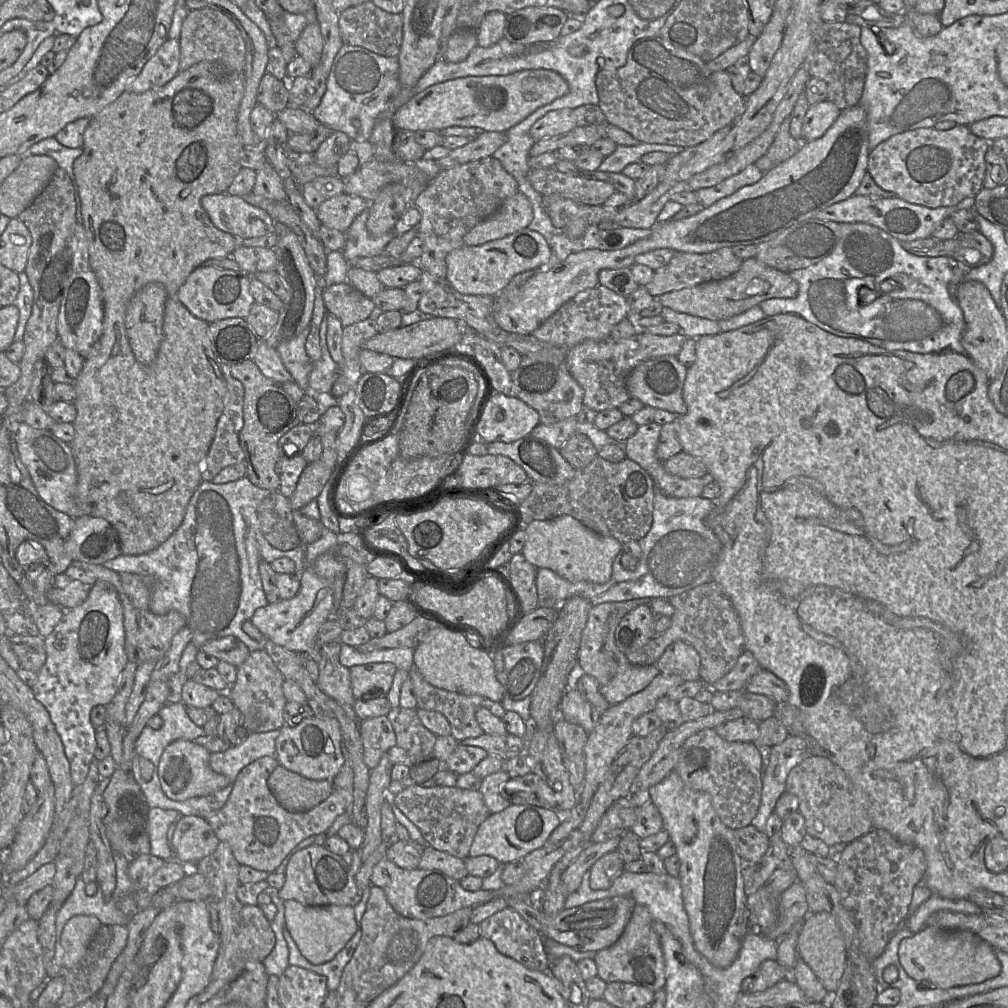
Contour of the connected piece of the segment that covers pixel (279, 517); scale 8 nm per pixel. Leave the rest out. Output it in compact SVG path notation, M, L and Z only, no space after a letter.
M278 490L271 491L259 504L257 516L265 539L281 551L289 551L301 544L294 525L290 499Z

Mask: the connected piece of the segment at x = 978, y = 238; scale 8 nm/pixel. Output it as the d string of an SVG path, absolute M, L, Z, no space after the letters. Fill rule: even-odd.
M959 232L955 239L958 241L958 250L953 258L964 269L982 266L991 260L993 245L981 232Z

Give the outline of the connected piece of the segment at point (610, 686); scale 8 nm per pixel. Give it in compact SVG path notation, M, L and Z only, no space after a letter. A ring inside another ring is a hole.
M630 664L625 671L618 673L599 690L610 705L615 705L645 689L659 673L656 664L645 666Z

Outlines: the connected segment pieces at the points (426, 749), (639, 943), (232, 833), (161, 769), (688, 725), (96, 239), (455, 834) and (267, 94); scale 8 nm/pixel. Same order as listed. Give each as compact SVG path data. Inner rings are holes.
M392 708L388 713L395 735L396 745L406 751L412 765L434 758L437 736L419 719L416 709Z
M636 905L630 921L618 941L596 952L594 961L597 965L597 976L606 983L626 982L641 985L656 992L665 987L665 959L658 935L652 928L652 916L644 905Z
M265 756L244 767L235 780L226 804L204 818L218 840L229 844L240 865L267 873L274 872L287 854L301 841L327 830L346 810L344 798L334 789L326 800L308 812L288 812L278 803L267 786L268 777L278 765L277 760Z
M178 739L169 744L158 764L158 778L164 794L171 800L184 801L225 788L229 784L229 779L211 769L210 755L207 749L194 741Z
M735 707L726 711L712 711L709 715L701 717L699 719L684 722L677 729L668 731L664 738L659 743L658 748L653 753L651 758L641 768L639 774L632 783L628 794L624 797L619 798L615 803L627 808L637 808L651 801L649 793L650 787L664 780L673 770L679 759L681 748L684 742L692 735L699 731L712 728L725 723L730 720L739 719L744 717L745 713L739 708Z
M202 61L180 71L172 80L161 87L142 93L124 91L114 102L105 106L95 116L90 117L90 123L84 132L82 146L84 152L73 164L73 172L81 198L82 224L88 240L89 263L100 284L104 303L102 335L90 354L84 358L83 367L73 382L76 392L73 403L77 415L73 421L75 434L70 442L70 447L77 470L75 499L81 504L91 505L90 516L104 518L115 528L119 537L120 551L123 555L140 555L154 550L181 525L187 505L202 482L203 463L212 444L217 422L224 409L227 392L225 376L229 376L229 366L221 365L213 352L209 324L194 316L180 302L177 292L197 267L202 266L210 259L231 256L240 244L240 240L236 236L220 230L212 223L201 205L201 199L205 195L227 192L228 187L242 168L242 153L246 147L237 131L237 115L244 96L245 85L244 72L229 74L217 62ZM154 282L163 284L167 292L163 339L154 361L149 365L143 365L135 359L130 347L125 317L129 301L135 293L147 284Z
M414 784L394 797L395 805L420 830L431 847L465 859L481 823L491 814L480 791L454 787L423 787Z
M266 73L257 92L257 103L277 114L290 106L289 81Z

